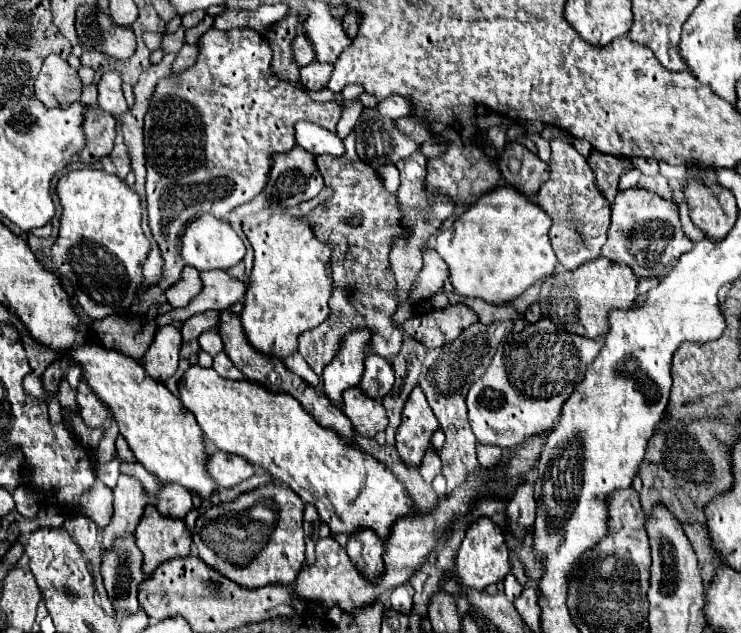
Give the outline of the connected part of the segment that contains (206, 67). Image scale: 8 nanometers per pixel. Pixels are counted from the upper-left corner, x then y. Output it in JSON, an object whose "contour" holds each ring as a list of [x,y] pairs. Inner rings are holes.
{"contour":[[[208,30],[200,38],[200,54],[192,68],[178,76],[170,76],[158,82],[150,100],[150,110],[144,118],[144,144],[146,144],[146,198],[148,198],[148,224],[154,240],[164,258],[162,280],[154,286],[140,286],[134,302],[124,312],[154,312],[158,298],[180,280],[184,260],[180,256],[180,236],[186,224],[202,214],[214,214],[224,218],[236,206],[250,202],[262,192],[274,152],[288,152],[296,146],[294,124],[298,120],[316,123],[328,130],[336,130],[341,110],[336,102],[312,102],[300,88],[290,82],[274,78],[270,72],[272,50],[258,32],[252,30]]]}

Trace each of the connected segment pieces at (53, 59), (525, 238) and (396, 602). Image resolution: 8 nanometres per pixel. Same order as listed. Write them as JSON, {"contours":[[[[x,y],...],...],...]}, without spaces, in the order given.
{"contours":[[[[50,54],[44,60],[34,86],[34,96],[46,108],[68,108],[82,96],[82,82],[78,72],[56,54]]],[[[506,184],[486,192],[452,222],[452,228],[441,229],[435,248],[448,264],[458,294],[482,298],[488,304],[506,304],[554,272],[556,256],[548,238],[550,224],[550,216],[538,204]]],[[[406,582],[406,584],[400,584],[392,590],[390,594],[390,604],[394,610],[402,612],[402,614],[408,614],[412,610],[412,596],[414,596],[414,588]]]]}

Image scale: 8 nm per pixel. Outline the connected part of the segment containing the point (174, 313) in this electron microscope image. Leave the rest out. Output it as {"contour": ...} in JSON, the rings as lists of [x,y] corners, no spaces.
{"contour":[[[204,270],[200,272],[200,278],[202,278],[202,292],[188,304],[188,308],[172,309],[169,313],[156,316],[156,326],[162,328],[162,326],[169,325],[173,321],[185,322],[194,314],[202,314],[206,310],[224,310],[224,308],[230,308],[234,302],[240,302],[244,300],[244,292],[246,292],[246,284],[228,276],[224,270]]]}

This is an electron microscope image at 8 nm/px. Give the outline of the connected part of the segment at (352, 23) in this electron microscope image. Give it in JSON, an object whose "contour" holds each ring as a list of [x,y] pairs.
{"contour":[[[348,12],[344,18],[342,18],[342,28],[346,32],[346,36],[352,40],[352,36],[356,36],[358,32],[358,16],[356,12]]]}

